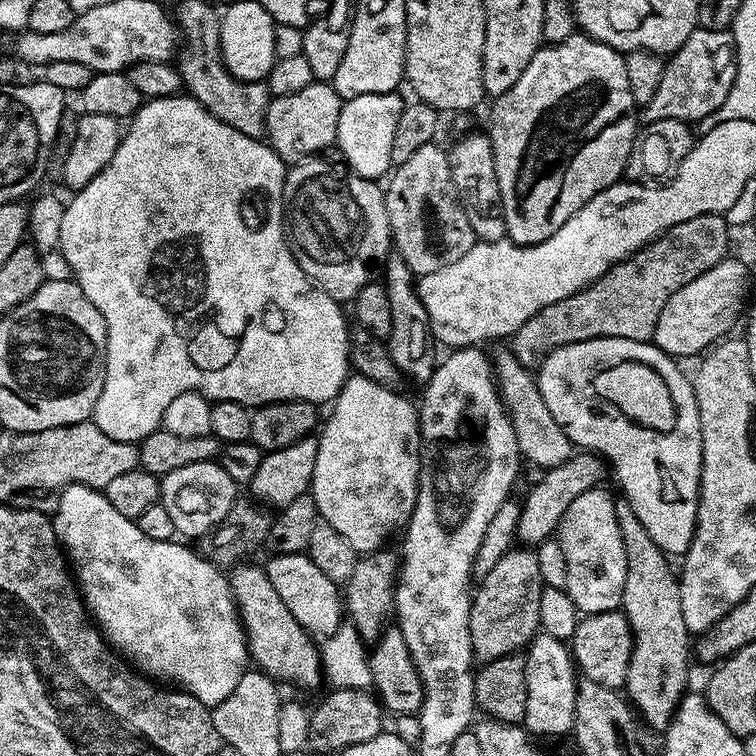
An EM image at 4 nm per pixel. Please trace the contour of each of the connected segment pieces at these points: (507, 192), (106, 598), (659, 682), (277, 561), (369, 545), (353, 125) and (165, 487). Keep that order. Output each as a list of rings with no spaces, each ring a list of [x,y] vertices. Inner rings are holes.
[[[577,34],[566,38],[561,44],[542,46],[530,58],[530,66],[522,70],[522,78],[506,90],[506,94],[495,97],[492,108],[492,125],[486,128],[488,141],[494,150],[494,170],[498,174],[498,190],[502,194],[504,203],[504,221],[506,222],[506,236],[514,244],[541,244],[550,234],[557,232],[590,198],[594,198],[602,190],[606,190],[611,184],[617,183],[624,176],[624,167],[628,164],[630,150],[636,141],[638,123],[638,105],[634,94],[630,94],[630,78],[626,78],[625,53],[617,52],[616,49],[598,42],[593,36]]]
[[[71,484],[70,488],[72,492],[67,492],[68,528],[60,528],[59,532],[64,532],[64,537],[59,539],[59,543],[67,549],[67,559],[74,569],[78,587],[87,607],[90,609],[91,619],[98,625],[105,641],[133,669],[139,670],[145,677],[153,676],[156,679],[153,681],[159,682],[161,685],[175,686],[179,691],[187,692],[189,696],[193,696],[198,702],[202,702],[206,706],[215,706],[221,704],[226,698],[230,698],[230,694],[234,694],[234,686],[238,686],[238,682],[242,682],[244,673],[249,671],[250,657],[248,640],[244,636],[243,627],[241,627],[240,613],[236,610],[236,599],[232,597],[232,585],[229,577],[215,566],[207,555],[199,556],[198,553],[192,552],[188,556],[187,550],[182,545],[176,544],[177,542],[146,538],[146,534],[142,534],[142,530],[136,525],[136,521],[118,514],[118,510],[114,510],[114,506],[110,506],[110,502],[105,498],[101,489],[91,488],[85,484]],[[120,592],[136,592],[136,600],[120,600]]]
[[[623,498],[616,500],[618,530],[622,530],[622,546],[626,546],[626,582],[622,594],[622,611],[632,627],[632,653],[626,674],[627,699],[631,707],[652,728],[667,729],[676,707],[686,695],[690,633],[682,618],[682,594],[677,569],[671,568],[669,557],[650,538],[646,526],[638,522],[638,514]]]
[[[282,552],[271,557],[266,571],[271,585],[285,602],[290,614],[313,638],[327,638],[339,630],[346,612],[342,607],[341,589],[303,552]],[[320,636],[320,637],[319,637]]]
[[[349,375],[348,379],[340,387],[340,392],[331,405],[331,408],[333,407],[332,413],[329,414],[328,421],[325,424],[323,421],[322,431],[318,436],[320,445],[318,446],[318,458],[314,462],[310,495],[312,495],[316,503],[319,519],[325,524],[334,526],[334,530],[338,530],[338,534],[342,534],[342,538],[346,538],[346,542],[350,542],[350,546],[357,554],[369,554],[383,549],[388,544],[386,543],[387,540],[396,531],[397,535],[407,525],[416,505],[418,482],[420,481],[420,414],[417,405],[415,403],[411,404],[406,397],[407,395],[386,390],[386,386],[378,386],[378,382],[370,382],[370,378],[365,376]]]
[[[399,91],[362,94],[341,103],[335,145],[342,152],[340,154],[344,162],[360,177],[378,180],[391,169],[391,133],[406,103],[400,95]]]
[[[219,461],[194,462],[161,477],[161,504],[173,519],[177,533],[188,538],[205,537],[224,521],[238,499],[238,486]]]

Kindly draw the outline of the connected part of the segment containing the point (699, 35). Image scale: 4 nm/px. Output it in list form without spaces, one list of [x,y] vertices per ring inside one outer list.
[[[698,26],[690,34],[690,38],[682,42],[678,51],[667,57],[662,82],[658,82],[658,90],[654,90],[654,98],[650,98],[650,102],[643,109],[643,119],[648,122],[707,121],[720,109],[722,102],[726,102],[726,94],[732,92],[737,67],[738,45],[734,42],[731,31],[710,30]]]

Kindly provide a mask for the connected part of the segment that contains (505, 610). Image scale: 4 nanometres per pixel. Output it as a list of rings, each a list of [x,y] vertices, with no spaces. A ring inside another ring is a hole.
[[[524,546],[513,547],[502,558],[498,558],[498,566],[490,570],[479,581],[472,597],[472,609],[468,625],[470,626],[470,638],[472,639],[473,655],[477,661],[488,663],[500,659],[506,655],[519,653],[521,649],[532,643],[532,637],[537,635],[541,627],[539,620],[539,602],[545,583],[539,572],[539,558],[535,551]]]

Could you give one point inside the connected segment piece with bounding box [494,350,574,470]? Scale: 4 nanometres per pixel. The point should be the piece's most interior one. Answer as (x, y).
(541, 441)

